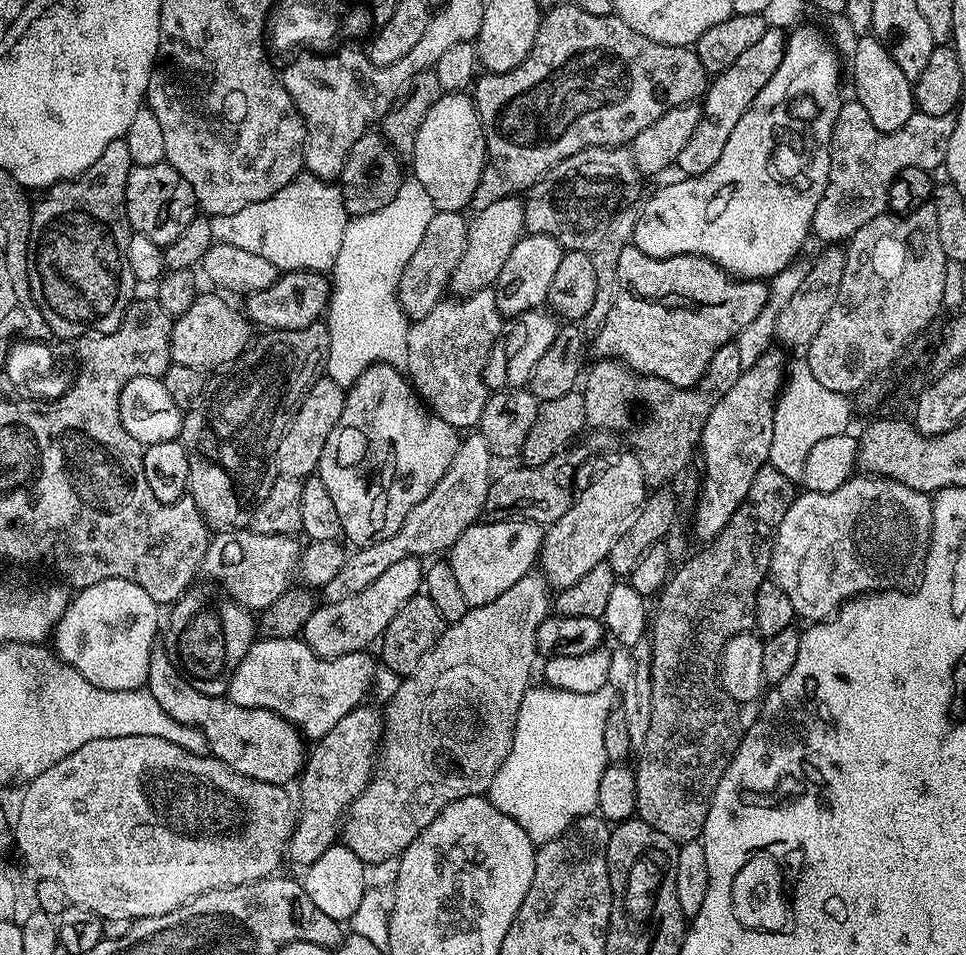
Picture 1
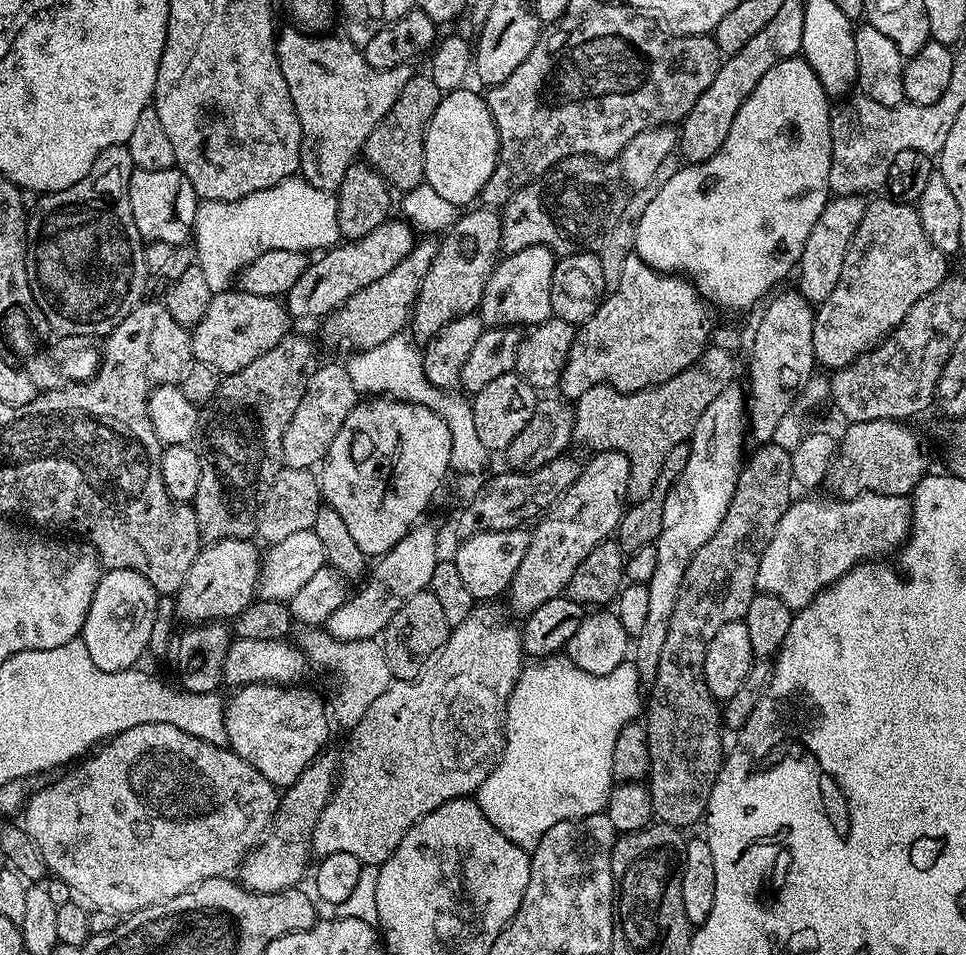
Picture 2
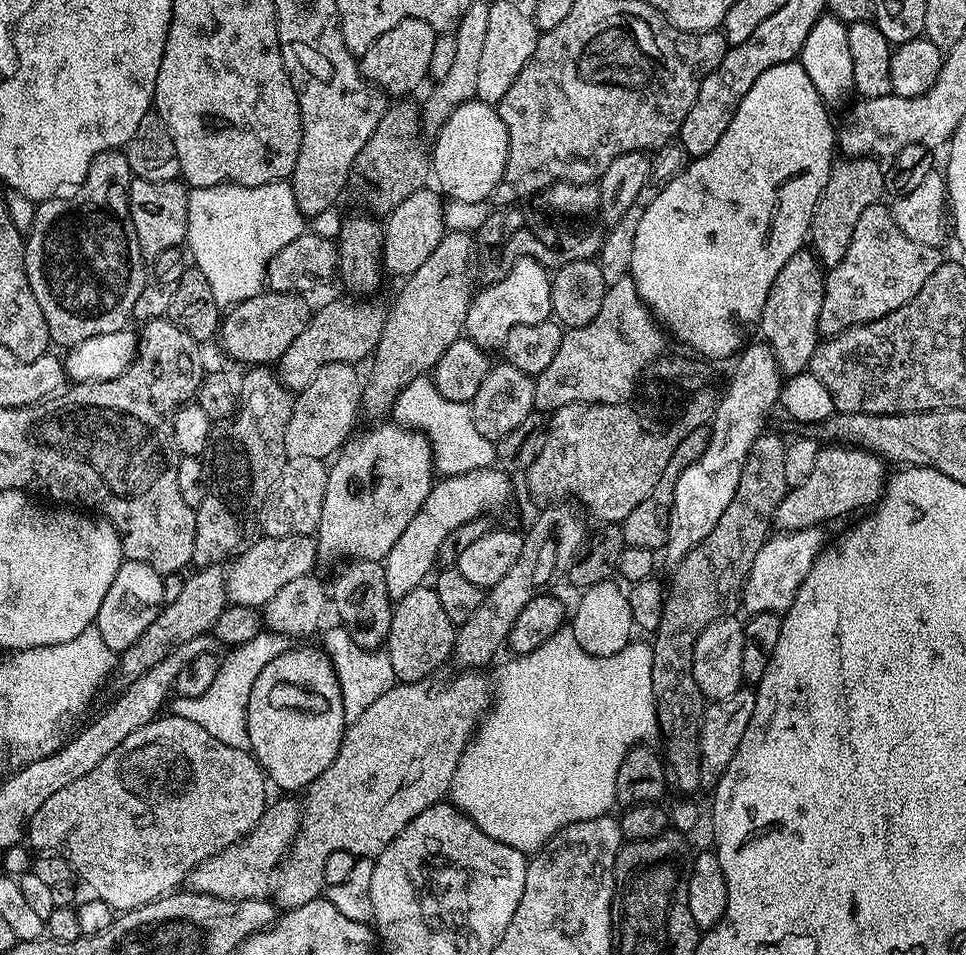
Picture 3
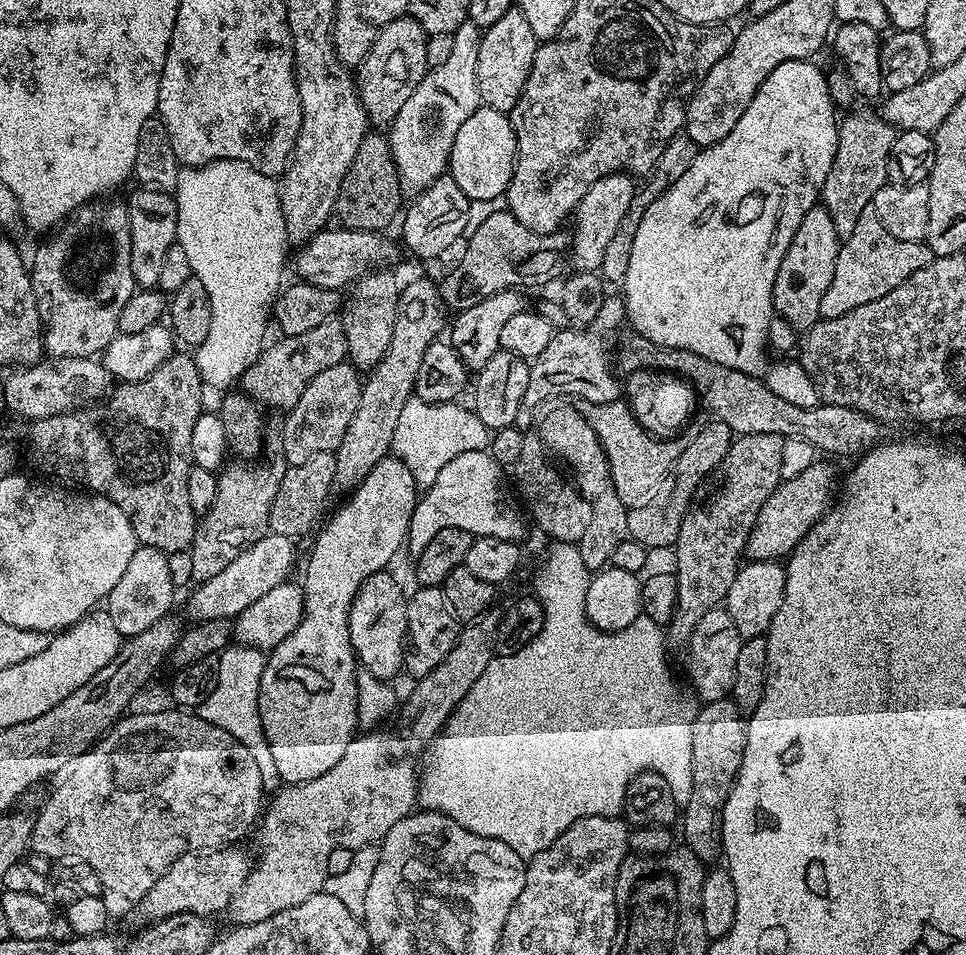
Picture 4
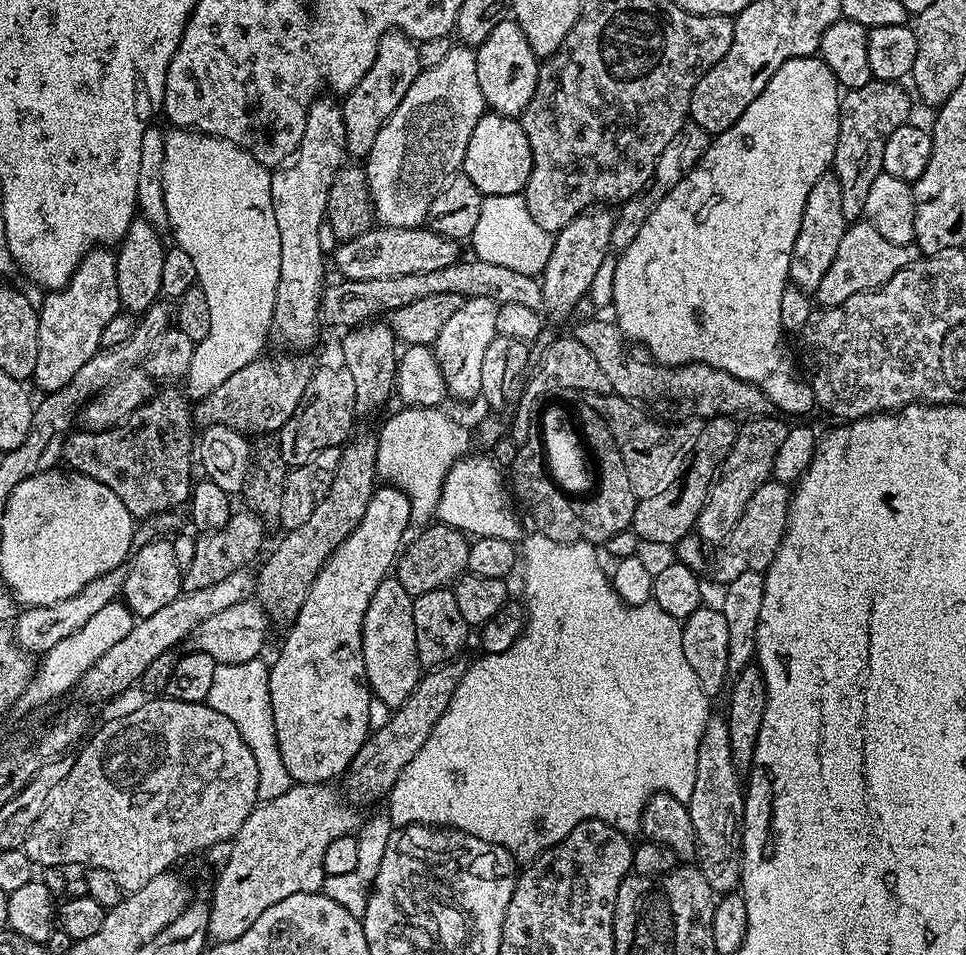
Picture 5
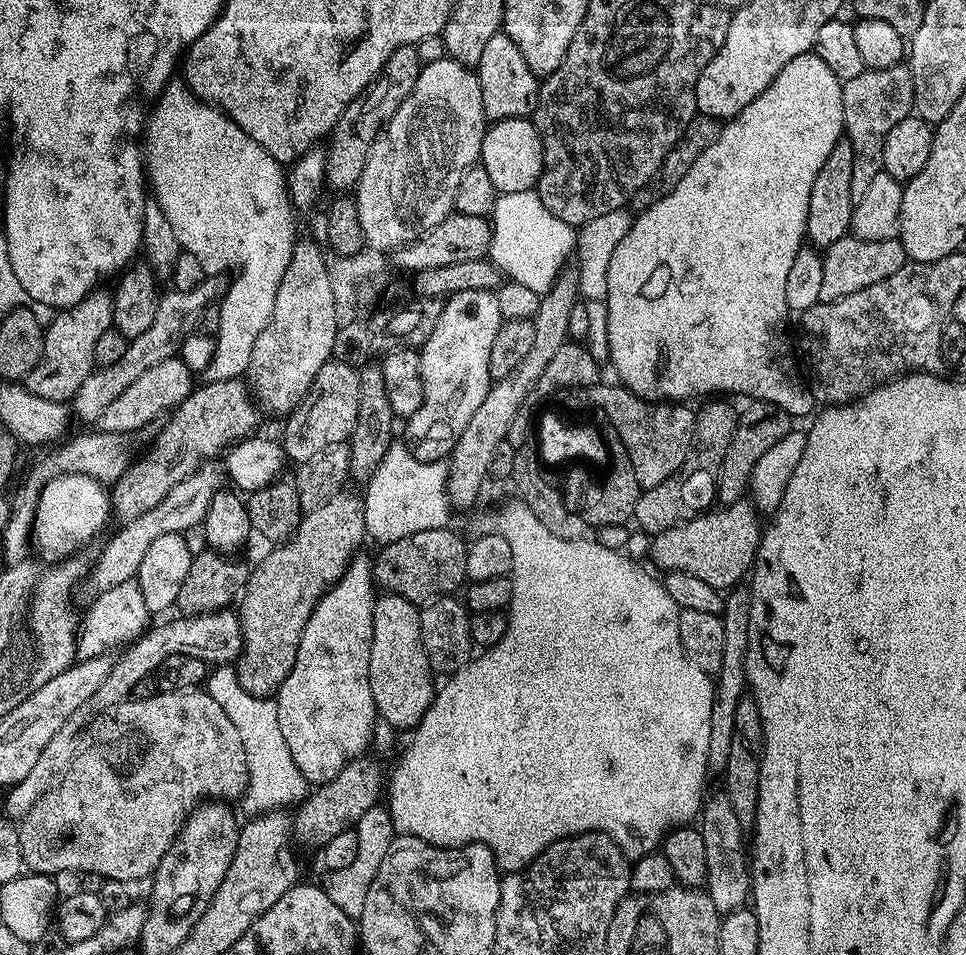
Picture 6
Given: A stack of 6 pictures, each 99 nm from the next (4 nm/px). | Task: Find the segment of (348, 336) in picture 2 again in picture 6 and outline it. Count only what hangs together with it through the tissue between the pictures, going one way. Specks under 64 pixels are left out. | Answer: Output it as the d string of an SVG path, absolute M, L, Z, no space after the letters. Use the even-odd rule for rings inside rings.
M243 379L204 382L201 385L201 388L200 385L193 387L190 395L177 408L172 409L166 419L165 428L161 430L156 440L153 440L147 449L149 452L140 461L137 459L128 465L120 479L111 485L112 510L117 521L133 520L138 518L138 514L158 506L158 502L162 502L162 498L166 498L166 494L170 494L170 490L174 486L178 486L178 482L182 482L187 476L192 475L201 465L208 462L211 456L218 455L217 457L219 457L237 440L247 440L257 431L256 423L259 422L261 413L258 411L258 405L252 399L252 393Z

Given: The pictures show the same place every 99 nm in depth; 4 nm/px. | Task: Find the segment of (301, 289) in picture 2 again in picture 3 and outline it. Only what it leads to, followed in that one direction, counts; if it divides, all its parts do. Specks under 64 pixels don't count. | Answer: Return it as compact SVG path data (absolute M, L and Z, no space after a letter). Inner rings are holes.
M431 187L420 188L410 198L406 198L398 207L389 212L383 221L384 230L384 263L383 271L392 276L407 278L434 254L438 242L442 242L446 231L444 221L445 201L441 199L435 191L431 192Z

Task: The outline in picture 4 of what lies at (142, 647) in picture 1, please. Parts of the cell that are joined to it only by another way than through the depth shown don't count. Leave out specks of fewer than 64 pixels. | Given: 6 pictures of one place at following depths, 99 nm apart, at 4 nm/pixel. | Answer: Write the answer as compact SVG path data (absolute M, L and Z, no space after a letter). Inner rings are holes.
M140 546L118 584L110 590L106 611L110 622L114 622L114 630L118 630L122 638L142 634L142 630L150 630L154 622L165 619L171 613L168 611L172 608L176 588L172 585L172 568L168 565L168 560L169 553Z

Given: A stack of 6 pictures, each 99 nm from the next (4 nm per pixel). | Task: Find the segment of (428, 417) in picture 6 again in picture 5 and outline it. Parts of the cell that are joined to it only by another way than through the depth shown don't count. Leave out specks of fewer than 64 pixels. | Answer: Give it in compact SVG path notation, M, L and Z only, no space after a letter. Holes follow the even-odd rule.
M490 298L465 299L464 305L446 321L442 334L438 334L434 351L438 358L438 366L448 387L448 396L457 396L460 400L477 399L482 390L482 358L486 354L486 346L496 334L494 318L497 305Z

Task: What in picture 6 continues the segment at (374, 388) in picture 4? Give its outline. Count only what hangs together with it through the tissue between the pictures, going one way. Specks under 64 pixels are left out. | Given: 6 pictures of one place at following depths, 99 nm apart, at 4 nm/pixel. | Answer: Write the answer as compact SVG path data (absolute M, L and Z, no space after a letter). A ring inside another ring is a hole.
M342 490L334 494L334 498L322 502L322 506L318 506L313 512L303 513L292 539L273 547L272 553L257 568L251 569L248 582L242 589L240 608L238 607L244 648L240 652L240 659L234 664L238 680L242 682L242 686L246 686L246 690L250 690L250 694L275 697L298 658L298 642L302 642L302 630L306 630L306 622L310 622L314 606L318 606L321 598L340 581L342 574L348 569L348 563L359 553L356 551L359 550L360 543L365 543L364 501L359 491L348 491Z

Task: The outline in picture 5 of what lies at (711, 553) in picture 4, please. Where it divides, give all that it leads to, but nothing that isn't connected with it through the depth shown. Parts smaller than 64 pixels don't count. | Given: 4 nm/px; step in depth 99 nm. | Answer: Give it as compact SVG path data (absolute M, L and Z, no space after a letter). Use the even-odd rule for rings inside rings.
M775 415L753 416L745 419L737 427L734 446L723 464L720 465L718 479L708 489L708 496L696 519L695 535L705 545L723 545L728 535L734 530L736 523L742 518L746 510L746 502L754 498L754 490L758 490L758 486L772 479L774 454L778 454L778 446L782 446L789 429L789 425L783 424L779 420L781 417Z

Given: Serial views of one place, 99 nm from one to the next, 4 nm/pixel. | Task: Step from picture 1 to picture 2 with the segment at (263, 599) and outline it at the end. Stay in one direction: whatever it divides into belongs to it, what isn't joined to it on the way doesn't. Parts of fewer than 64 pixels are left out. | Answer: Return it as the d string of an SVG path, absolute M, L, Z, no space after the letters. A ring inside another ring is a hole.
M251 539L214 540L201 547L198 558L194 558L194 566L190 566L190 574L186 574L182 586L174 594L177 614L182 619L188 620L184 622L192 626L209 622L228 622L246 610L257 599L262 552L261 549L256 549L252 543Z

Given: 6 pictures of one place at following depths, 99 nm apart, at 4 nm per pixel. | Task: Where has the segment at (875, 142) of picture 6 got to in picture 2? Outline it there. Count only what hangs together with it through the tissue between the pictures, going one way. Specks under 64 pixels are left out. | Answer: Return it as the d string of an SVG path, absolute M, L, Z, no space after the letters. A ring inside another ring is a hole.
M863 195L837 196L829 199L828 205L818 214L818 222L810 229L810 238L806 238L806 246L802 246L802 254L798 265L800 285L798 291L809 304L818 306L838 286L838 278L842 274L842 262L846 262L846 250L854 238L854 230L858 230L858 222L862 222L864 205Z

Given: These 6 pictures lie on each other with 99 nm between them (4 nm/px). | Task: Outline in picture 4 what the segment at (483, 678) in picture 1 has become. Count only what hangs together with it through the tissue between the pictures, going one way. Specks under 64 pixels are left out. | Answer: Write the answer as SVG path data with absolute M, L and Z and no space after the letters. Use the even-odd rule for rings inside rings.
M357 734L352 737L350 746L346 746L346 754L342 754L342 758L338 758L337 764L330 766L330 770L326 770L326 774L318 774L318 778L314 778L310 782L290 784L281 787L279 791L275 793L277 796L274 797L272 801L270 801L271 799L267 801L266 807L259 817L258 827L254 832L254 837L256 836L256 848L260 853L255 853L254 863L251 865L251 872L246 878L245 884L239 892L234 894L233 900L229 902L226 909L226 916L229 916L229 918L233 920L231 922L233 925L239 926L241 924L262 922L266 918L270 918L282 910L288 910L290 906L298 906L298 902L306 902L306 898L314 898L314 894L323 891L324 880L329 876L327 872L327 859L333 850L337 850L339 847L355 850L368 845L375 845L377 842L383 841L384 835L390 830L390 826L394 826L394 822L402 822L402 818L412 815L418 804L417 769L415 767L412 769L404 760L392 760L391 754L388 753L388 744L382 737L372 736L376 734L364 735L368 736Z

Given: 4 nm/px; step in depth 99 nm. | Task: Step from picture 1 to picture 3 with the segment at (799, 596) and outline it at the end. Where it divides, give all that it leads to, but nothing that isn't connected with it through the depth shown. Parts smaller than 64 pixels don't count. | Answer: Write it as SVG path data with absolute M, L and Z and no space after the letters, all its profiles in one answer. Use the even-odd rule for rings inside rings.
M823 527L803 528L797 532L780 530L775 534L769 535L768 541L762 546L762 550L758 550L758 554L754 557L754 566L750 566L750 574L744 583L742 608L744 604L745 613L774 612L783 614L788 611L788 607L794 602L794 598L798 594L798 590L802 586L806 574L810 574L810 566L814 566L816 557L819 556L826 547L824 531L825 529Z

